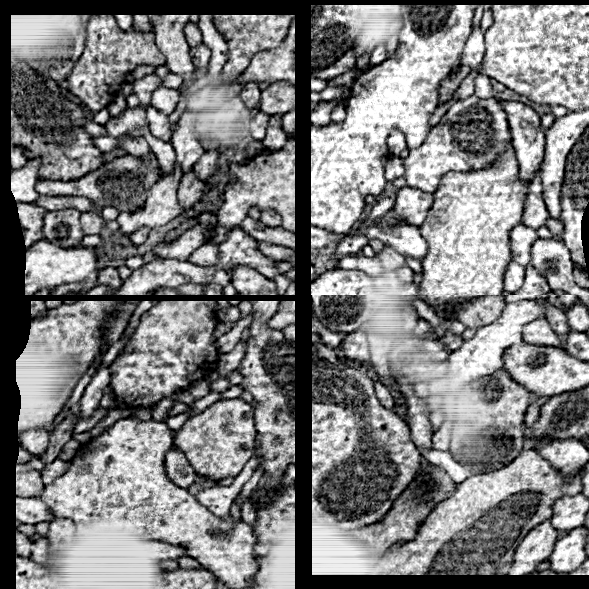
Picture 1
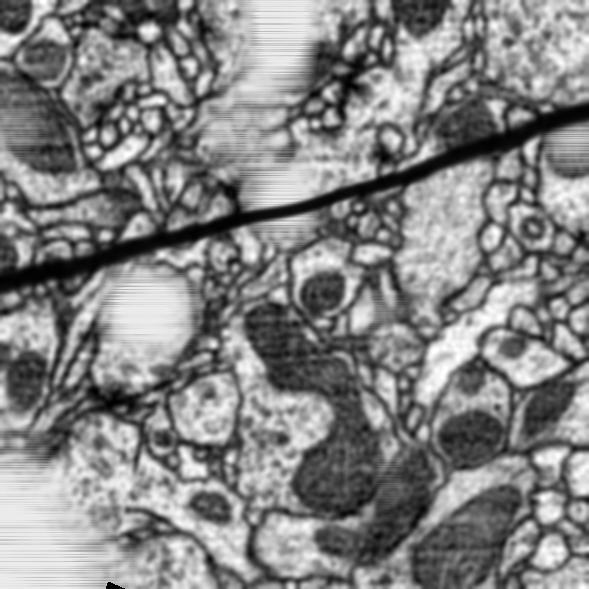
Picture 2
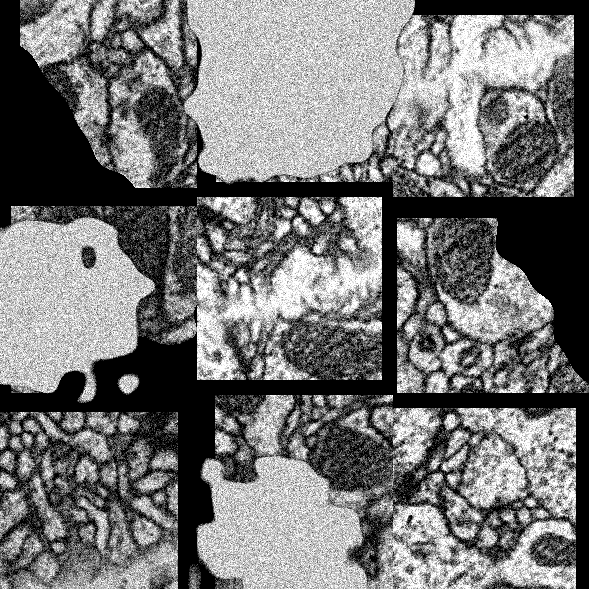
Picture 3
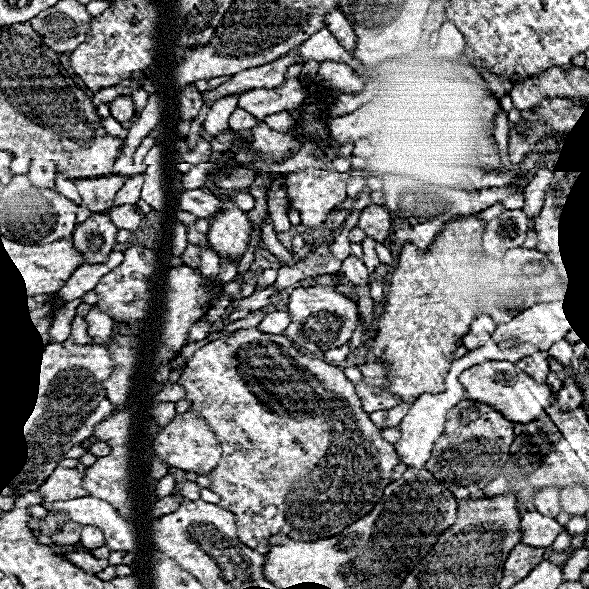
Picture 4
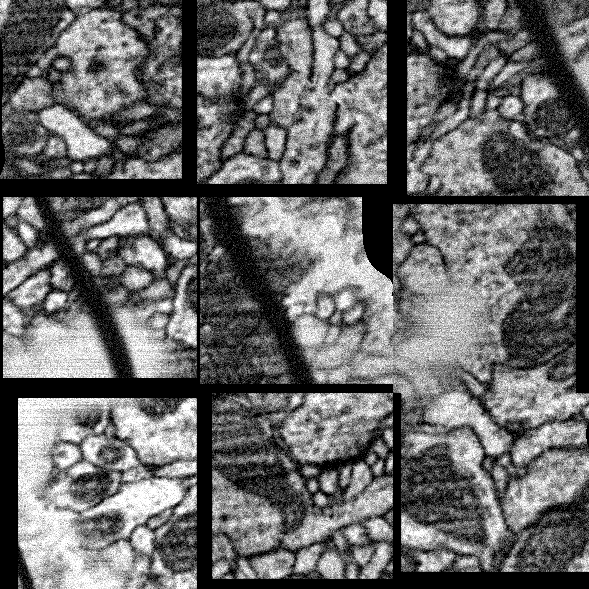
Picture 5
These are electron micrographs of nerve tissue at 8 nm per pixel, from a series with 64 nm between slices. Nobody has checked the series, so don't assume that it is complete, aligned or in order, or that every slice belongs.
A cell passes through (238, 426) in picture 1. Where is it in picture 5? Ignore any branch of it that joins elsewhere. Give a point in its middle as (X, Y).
(423, 274)

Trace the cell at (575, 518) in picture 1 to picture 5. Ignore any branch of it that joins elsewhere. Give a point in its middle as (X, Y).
(307, 332)

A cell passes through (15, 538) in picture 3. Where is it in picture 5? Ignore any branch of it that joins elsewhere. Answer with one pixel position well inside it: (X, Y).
(273, 568)

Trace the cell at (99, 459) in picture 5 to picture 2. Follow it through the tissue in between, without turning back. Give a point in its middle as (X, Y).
(531, 225)

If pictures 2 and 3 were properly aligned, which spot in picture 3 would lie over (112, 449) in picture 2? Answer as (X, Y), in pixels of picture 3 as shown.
(425, 530)

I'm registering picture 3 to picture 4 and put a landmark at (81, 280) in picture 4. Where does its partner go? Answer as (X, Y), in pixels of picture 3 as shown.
(100, 20)

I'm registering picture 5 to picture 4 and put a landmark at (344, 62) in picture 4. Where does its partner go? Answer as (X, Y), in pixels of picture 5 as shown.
(146, 232)

